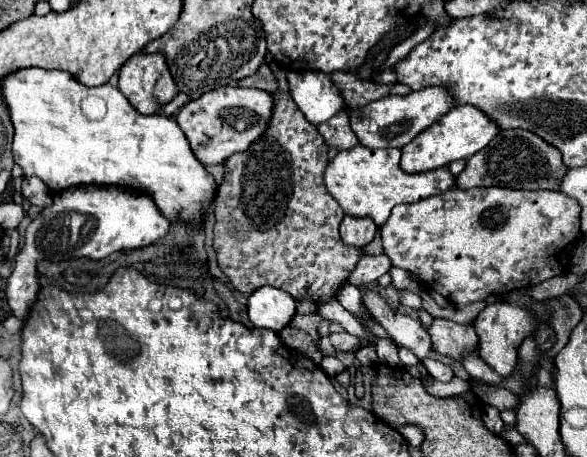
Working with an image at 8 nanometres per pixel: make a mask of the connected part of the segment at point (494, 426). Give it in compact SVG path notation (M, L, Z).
M487 406L487 412L485 409L485 412L482 416L482 419L484 421L485 426L492 432L496 434L501 434L501 432L504 429L505 424L500 418L500 411L493 407L493 406Z

